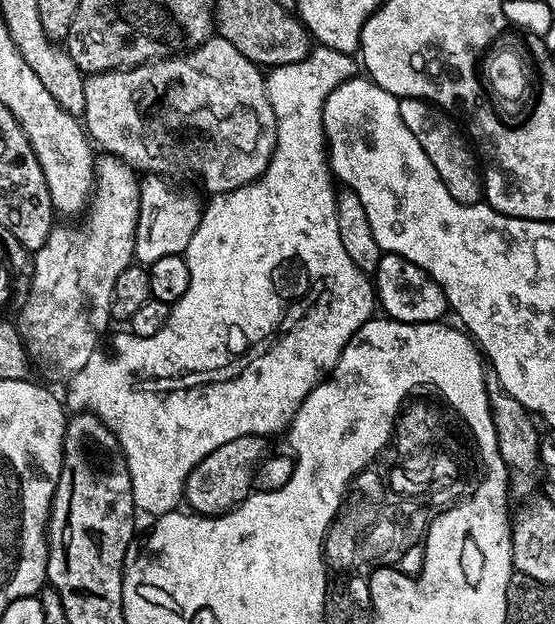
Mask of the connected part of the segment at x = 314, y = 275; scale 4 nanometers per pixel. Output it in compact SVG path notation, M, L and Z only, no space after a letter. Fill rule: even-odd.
M316 45L302 61L273 67L267 72L268 96L276 118L276 148L264 172L252 183L221 195L211 196L207 200L209 203L203 204L198 229L194 229L194 237L190 237L190 245L186 245L183 254L186 269L190 269L190 285L186 293L178 297L175 304L180 310L180 328L173 335L168 335L169 328L163 327L158 329L158 333L154 333L154 337L138 337L125 333L125 335L114 336L112 340L109 338L108 348L106 343L103 349L97 349L90 357L90 361L86 361L84 368L67 380L67 406L76 413L83 410L91 411L112 430L114 437L118 437L118 445L130 469L132 500L137 512L144 514L145 511L146 514L152 515L151 517L159 517L177 510L181 506L184 486L194 465L198 465L202 457L214 453L214 449L218 449L221 445L247 435L269 437L268 435L274 434L275 431L283 432L298 413L302 401L306 401L310 389L317 387L327 375L332 373L334 365L338 365L338 357L342 349L346 349L350 337L354 337L354 333L362 329L365 321L373 318L375 311L372 310L377 310L378 300L373 280L362 269L358 269L354 261L350 261L346 248L342 246L342 237L338 237L338 217L336 216L338 191L337 188L332 188L334 181L328 166L328 145L324 141L322 125L322 109L326 97L335 87L353 78L357 74L356 67L358 71L357 60L352 55Z

